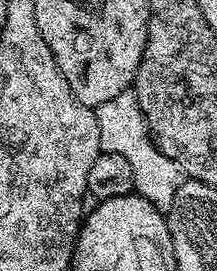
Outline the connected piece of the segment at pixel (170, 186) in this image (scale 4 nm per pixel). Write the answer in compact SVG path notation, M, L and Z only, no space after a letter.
M134 89L121 92L121 96L113 96L113 100L105 100L105 104L94 107L94 112L100 143L107 145L108 142L111 145L108 147L113 148L114 153L129 160L129 168L133 168L135 190L158 210L167 211L173 204L173 196L179 187L181 171L178 164L161 153L156 146L150 130L147 129L147 121L143 118Z

